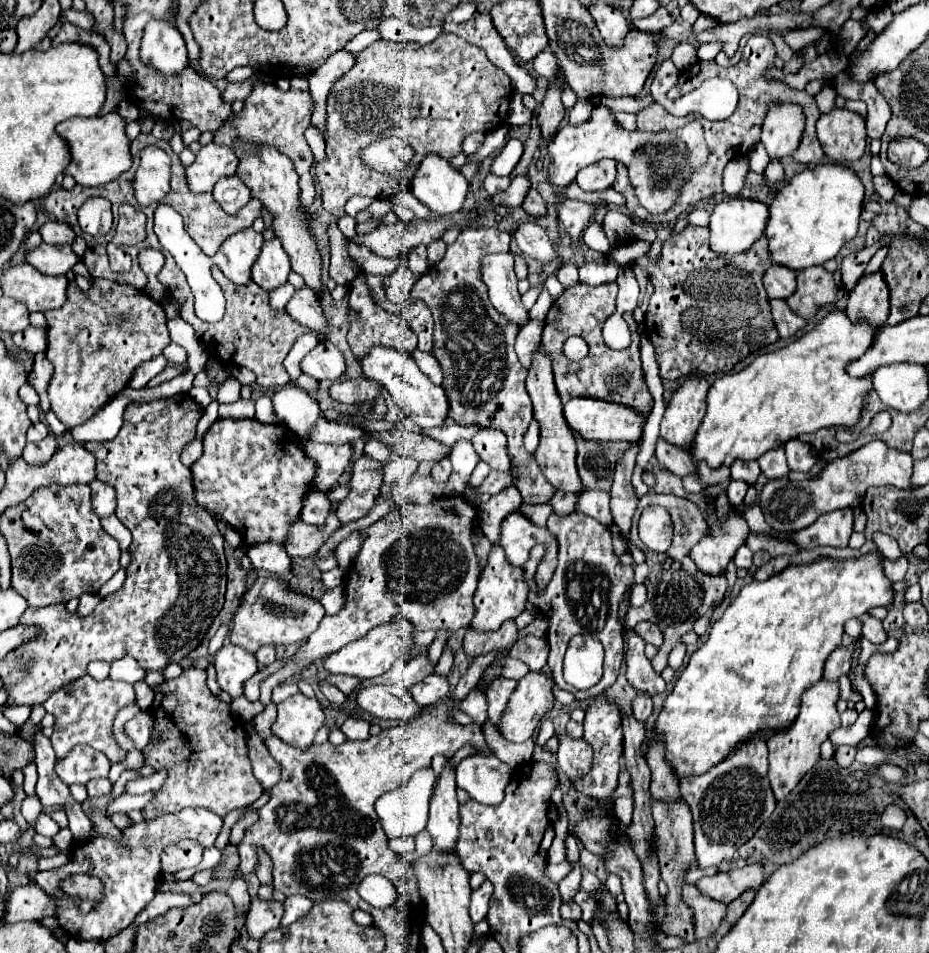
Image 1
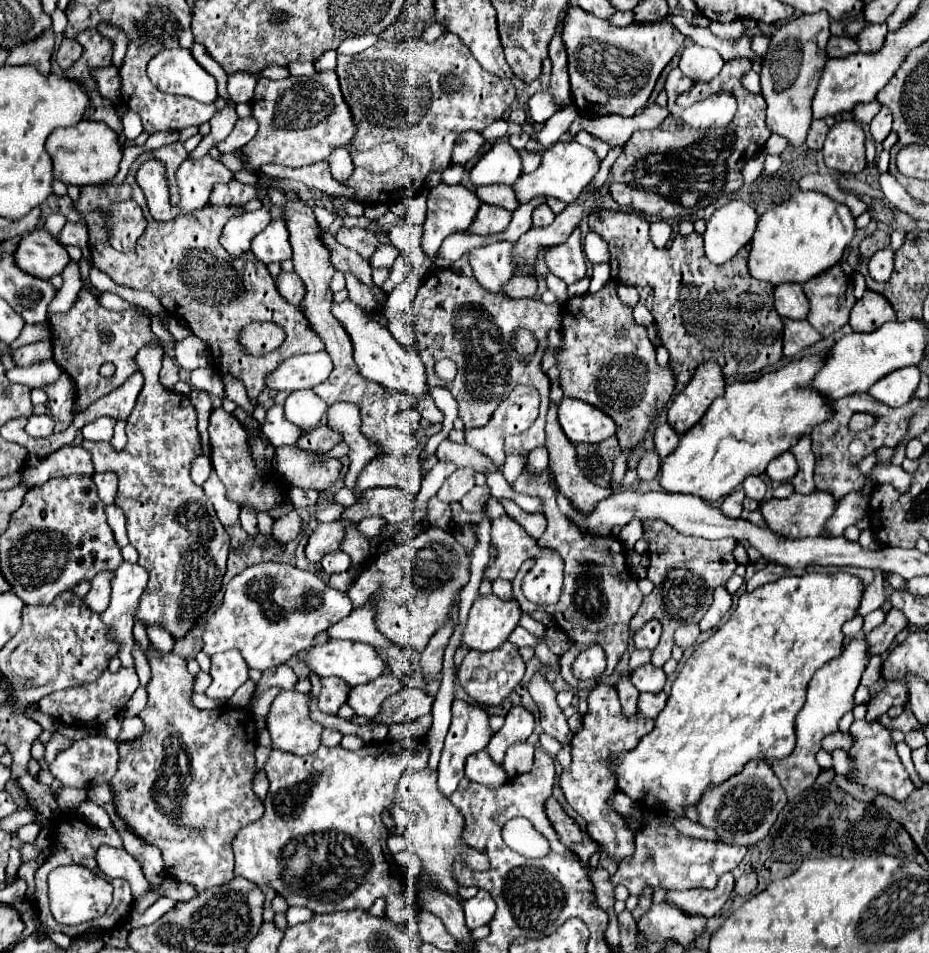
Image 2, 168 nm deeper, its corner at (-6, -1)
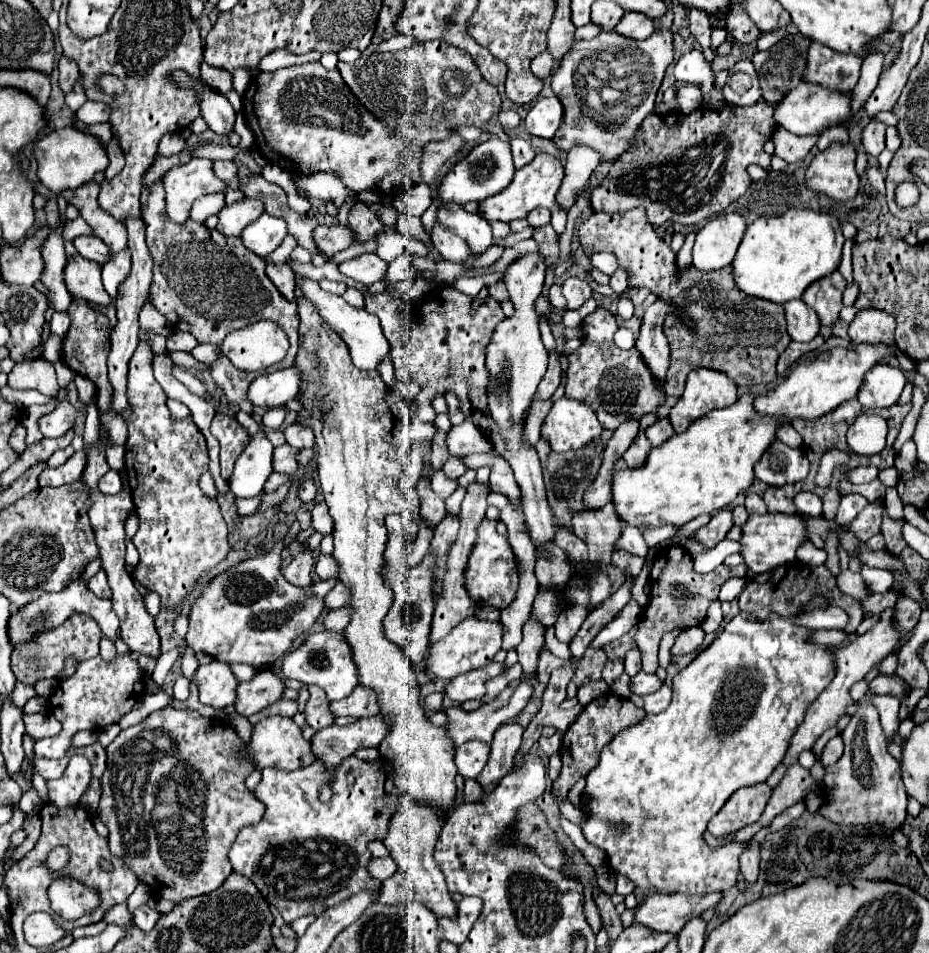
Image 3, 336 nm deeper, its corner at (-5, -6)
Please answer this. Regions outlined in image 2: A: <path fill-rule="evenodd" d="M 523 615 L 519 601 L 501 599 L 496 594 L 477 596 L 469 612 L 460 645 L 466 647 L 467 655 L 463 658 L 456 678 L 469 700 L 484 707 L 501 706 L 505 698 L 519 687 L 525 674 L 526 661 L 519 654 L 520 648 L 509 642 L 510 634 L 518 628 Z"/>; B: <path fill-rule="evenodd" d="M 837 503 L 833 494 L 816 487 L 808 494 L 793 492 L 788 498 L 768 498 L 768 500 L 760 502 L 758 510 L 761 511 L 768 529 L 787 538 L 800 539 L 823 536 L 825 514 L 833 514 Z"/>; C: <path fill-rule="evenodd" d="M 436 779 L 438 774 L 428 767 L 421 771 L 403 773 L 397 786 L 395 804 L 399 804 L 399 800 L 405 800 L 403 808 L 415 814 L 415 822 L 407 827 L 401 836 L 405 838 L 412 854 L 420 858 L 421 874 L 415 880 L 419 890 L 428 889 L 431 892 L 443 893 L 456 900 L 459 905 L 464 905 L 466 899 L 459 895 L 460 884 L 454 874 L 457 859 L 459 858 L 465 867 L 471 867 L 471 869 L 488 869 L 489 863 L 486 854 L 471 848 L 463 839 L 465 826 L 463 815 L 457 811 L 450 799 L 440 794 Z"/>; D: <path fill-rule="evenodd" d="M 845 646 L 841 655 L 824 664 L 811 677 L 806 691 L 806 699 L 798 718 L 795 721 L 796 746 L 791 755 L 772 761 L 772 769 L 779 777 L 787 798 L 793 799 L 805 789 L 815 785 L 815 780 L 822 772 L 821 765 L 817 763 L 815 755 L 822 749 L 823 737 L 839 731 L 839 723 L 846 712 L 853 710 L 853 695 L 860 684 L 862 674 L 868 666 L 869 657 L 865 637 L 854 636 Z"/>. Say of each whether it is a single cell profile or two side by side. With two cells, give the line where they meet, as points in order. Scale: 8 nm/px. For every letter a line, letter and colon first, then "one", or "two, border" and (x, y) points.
A: two, border (507, 640), (490, 650), (469, 649)
B: one
C: one
D: one

